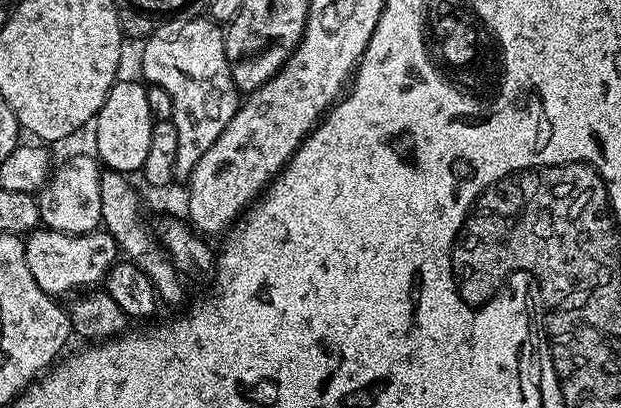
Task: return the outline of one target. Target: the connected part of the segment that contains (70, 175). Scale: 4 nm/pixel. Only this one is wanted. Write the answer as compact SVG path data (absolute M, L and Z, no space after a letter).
M78 154L70 158L62 167L51 173L50 181L42 187L37 195L41 225L48 230L68 232L69 234L87 234L102 226L100 212L100 162L97 157L89 158Z

